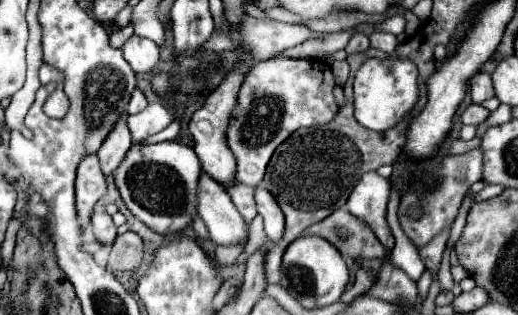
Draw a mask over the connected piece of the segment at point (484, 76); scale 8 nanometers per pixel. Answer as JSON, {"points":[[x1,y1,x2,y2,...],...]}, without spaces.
{"points":[[483,71,475,73,475,75,469,79,469,85,471,85,473,103,483,103,485,99,495,97,493,83,491,83,491,75,489,75,489,73,483,73]]}

